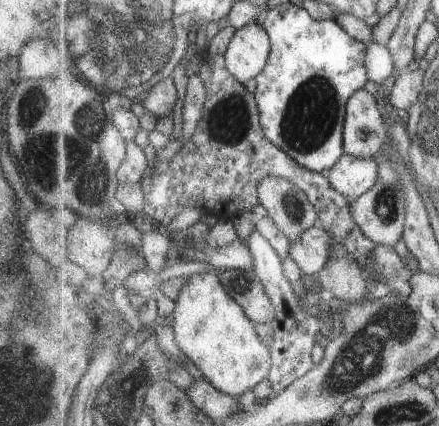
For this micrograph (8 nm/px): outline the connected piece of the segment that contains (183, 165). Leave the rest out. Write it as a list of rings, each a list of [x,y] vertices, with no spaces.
[[[229,25],[213,37],[205,49],[207,53],[201,65],[201,75],[207,75],[207,98],[194,135],[169,161],[151,163],[151,170],[142,181],[145,191],[145,214],[161,225],[167,226],[173,216],[185,207],[199,208],[218,220],[234,219],[243,212],[250,212],[260,204],[259,187],[270,177],[292,182],[312,202],[319,215],[319,225],[342,244],[363,267],[377,243],[367,238],[353,221],[350,199],[338,193],[330,179],[318,172],[302,168],[284,150],[272,143],[260,123],[260,107],[255,95],[238,81],[226,67],[226,52],[236,30]]]

